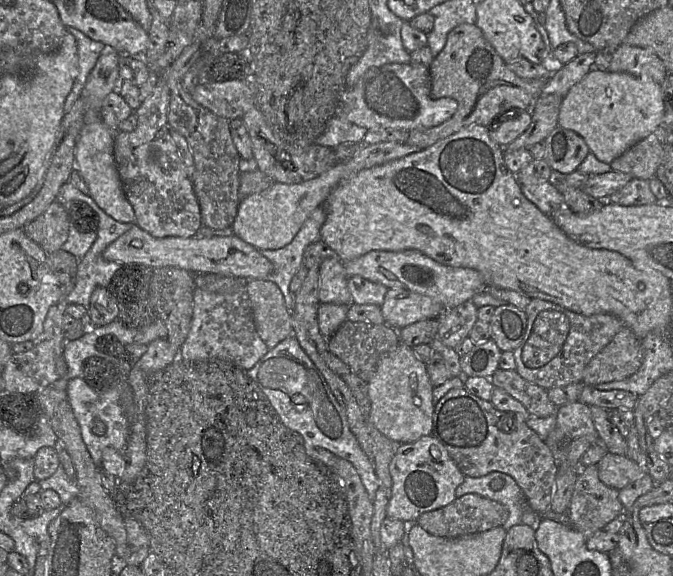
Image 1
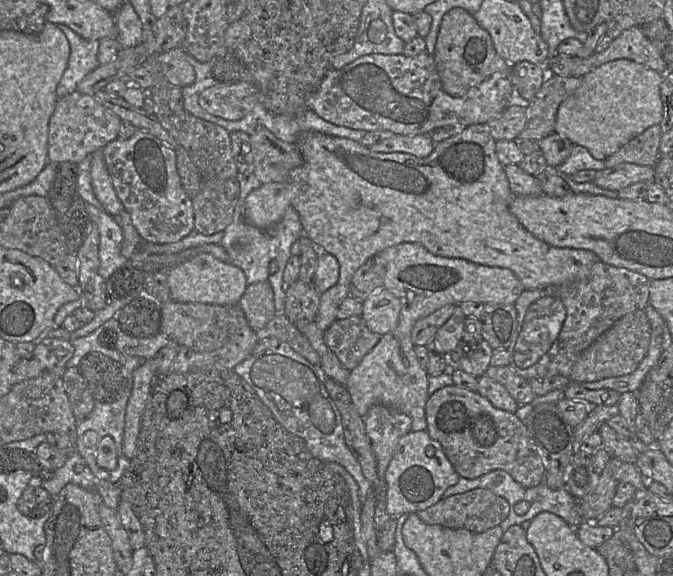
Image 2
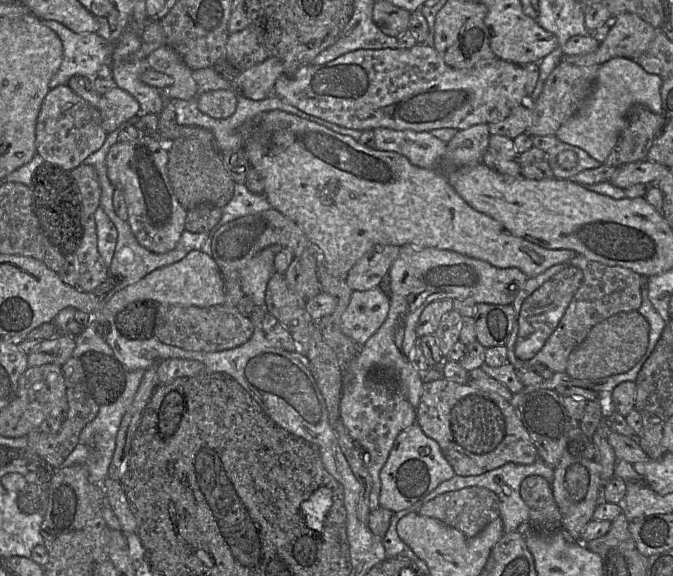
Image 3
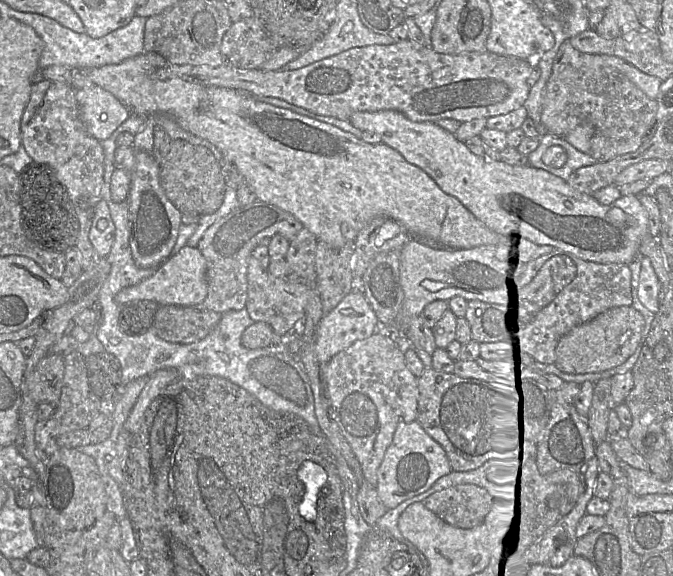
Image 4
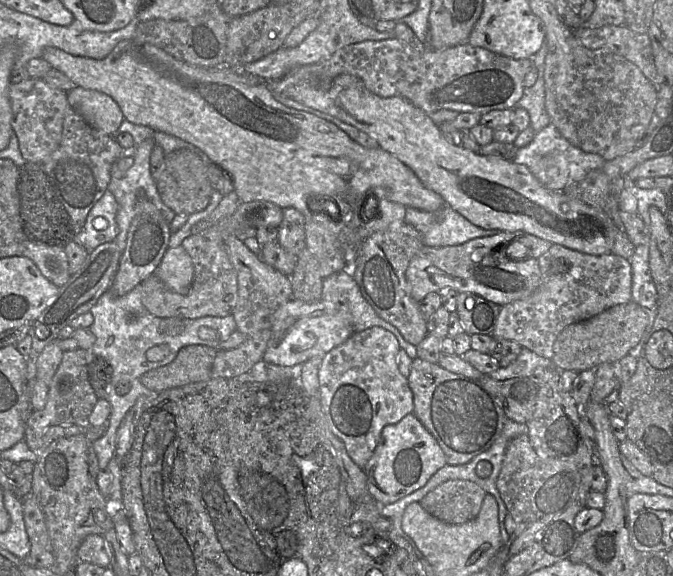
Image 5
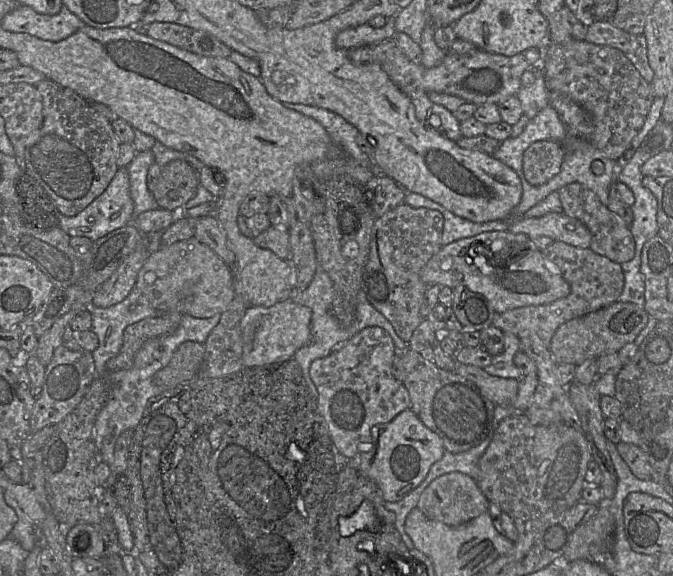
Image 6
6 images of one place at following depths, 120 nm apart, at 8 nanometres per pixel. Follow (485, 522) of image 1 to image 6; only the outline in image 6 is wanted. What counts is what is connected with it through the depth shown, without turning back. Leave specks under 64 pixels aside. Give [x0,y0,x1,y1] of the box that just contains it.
[417,472,489,526]

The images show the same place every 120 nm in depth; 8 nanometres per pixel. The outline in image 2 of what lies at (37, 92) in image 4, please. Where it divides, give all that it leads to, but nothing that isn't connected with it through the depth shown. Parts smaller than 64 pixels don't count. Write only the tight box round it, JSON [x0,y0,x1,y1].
[48,90,121,164]

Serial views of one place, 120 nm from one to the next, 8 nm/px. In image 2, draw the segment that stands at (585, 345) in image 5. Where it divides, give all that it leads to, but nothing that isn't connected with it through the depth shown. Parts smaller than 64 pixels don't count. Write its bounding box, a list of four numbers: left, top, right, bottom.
[570,310,651,382]

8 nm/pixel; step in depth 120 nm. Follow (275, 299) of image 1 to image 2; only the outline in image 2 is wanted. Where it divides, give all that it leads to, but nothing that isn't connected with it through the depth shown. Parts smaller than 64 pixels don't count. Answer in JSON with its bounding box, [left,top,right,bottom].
[238,282,278,332]

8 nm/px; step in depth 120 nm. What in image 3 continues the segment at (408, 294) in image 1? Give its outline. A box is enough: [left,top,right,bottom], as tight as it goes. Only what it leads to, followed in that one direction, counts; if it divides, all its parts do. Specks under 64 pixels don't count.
[341,287,389,345]

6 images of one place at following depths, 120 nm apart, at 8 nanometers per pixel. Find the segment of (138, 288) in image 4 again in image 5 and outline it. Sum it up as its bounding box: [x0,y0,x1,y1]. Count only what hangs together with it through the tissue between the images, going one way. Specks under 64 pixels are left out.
[155,247,194,295]

